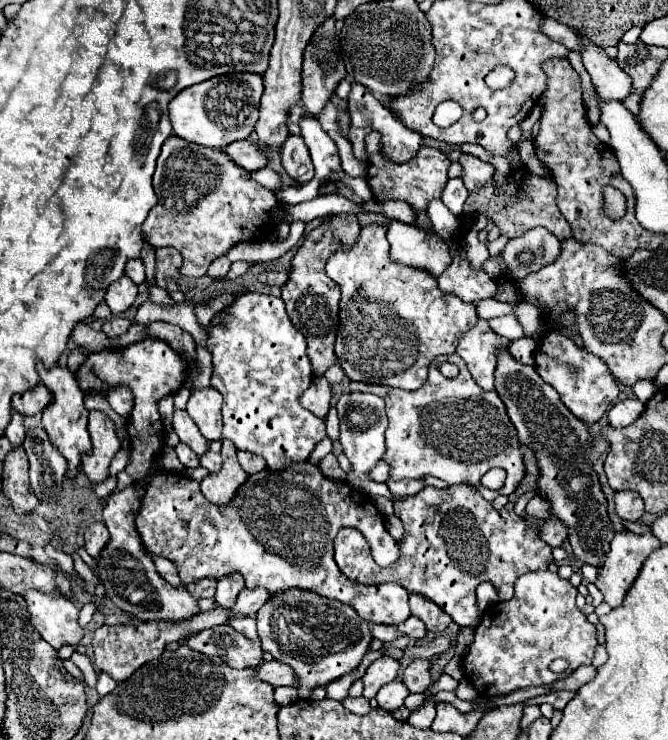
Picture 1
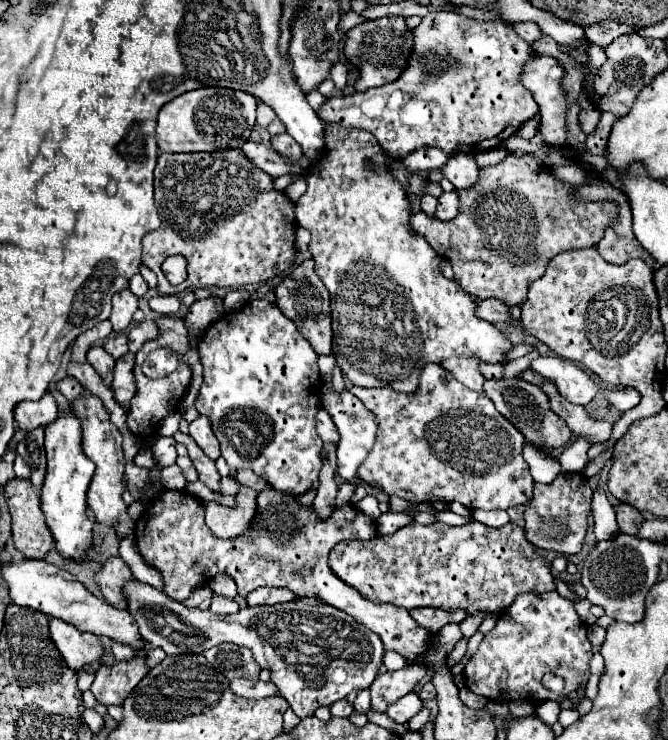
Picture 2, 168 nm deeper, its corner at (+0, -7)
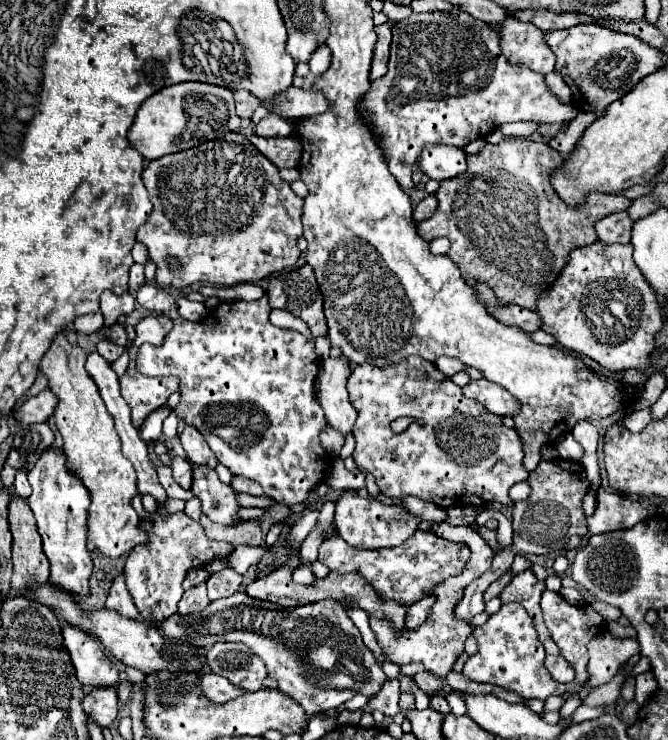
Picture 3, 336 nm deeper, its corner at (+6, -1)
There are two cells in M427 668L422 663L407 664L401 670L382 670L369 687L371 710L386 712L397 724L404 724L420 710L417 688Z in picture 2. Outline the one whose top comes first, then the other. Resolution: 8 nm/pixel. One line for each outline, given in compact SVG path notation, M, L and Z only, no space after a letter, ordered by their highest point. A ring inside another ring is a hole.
M422 663L407 664L396 672L380 671L369 687L371 710L383 713L389 704L402 698L406 693L417 690L426 671L427 668Z
M415 690L389 704L385 712L397 724L404 724L410 721L410 718L420 710L421 706L422 700L420 700L417 690Z

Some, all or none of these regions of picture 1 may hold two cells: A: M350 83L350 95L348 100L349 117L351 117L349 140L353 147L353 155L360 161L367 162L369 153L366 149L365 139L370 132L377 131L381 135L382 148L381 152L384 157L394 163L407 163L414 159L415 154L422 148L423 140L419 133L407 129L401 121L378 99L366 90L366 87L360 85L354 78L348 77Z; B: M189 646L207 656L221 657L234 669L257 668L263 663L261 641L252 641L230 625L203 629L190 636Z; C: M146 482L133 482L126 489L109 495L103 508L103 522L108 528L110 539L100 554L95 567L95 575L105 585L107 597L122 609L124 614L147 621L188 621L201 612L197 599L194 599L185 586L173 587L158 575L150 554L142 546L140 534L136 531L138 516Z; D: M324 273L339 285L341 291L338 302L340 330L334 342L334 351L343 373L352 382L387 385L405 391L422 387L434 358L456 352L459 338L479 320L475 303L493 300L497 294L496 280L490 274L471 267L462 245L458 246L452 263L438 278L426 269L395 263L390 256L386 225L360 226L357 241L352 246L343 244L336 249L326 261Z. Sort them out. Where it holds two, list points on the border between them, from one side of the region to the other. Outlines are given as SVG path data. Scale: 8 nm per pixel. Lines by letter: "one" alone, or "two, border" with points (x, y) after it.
A: one
B: one
C: one
D: two, border (437, 278), (437, 284), (444, 292), (453, 292), (465, 302), (474, 304)

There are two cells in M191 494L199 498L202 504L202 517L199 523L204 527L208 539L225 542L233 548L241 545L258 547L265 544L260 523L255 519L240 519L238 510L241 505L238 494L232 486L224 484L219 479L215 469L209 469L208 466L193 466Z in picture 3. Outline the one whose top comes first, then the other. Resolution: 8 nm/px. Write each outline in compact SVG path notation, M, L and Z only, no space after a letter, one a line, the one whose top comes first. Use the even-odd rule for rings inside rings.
M193 466L191 494L199 498L202 515L217 525L235 526L241 522L238 516L240 501L232 486L224 484L208 466Z
M202 515L199 523L204 527L208 539L225 542L233 548L241 545L258 547L265 544L260 523L255 519L241 520L239 525L235 526L222 526Z

